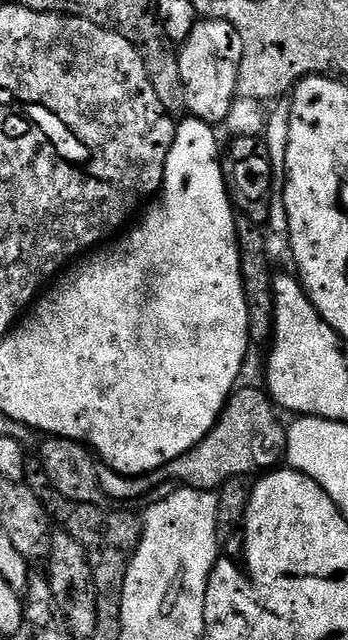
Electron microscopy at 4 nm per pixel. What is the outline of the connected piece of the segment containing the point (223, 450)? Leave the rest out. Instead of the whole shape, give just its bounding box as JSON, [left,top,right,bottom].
[97,385,287,498]

